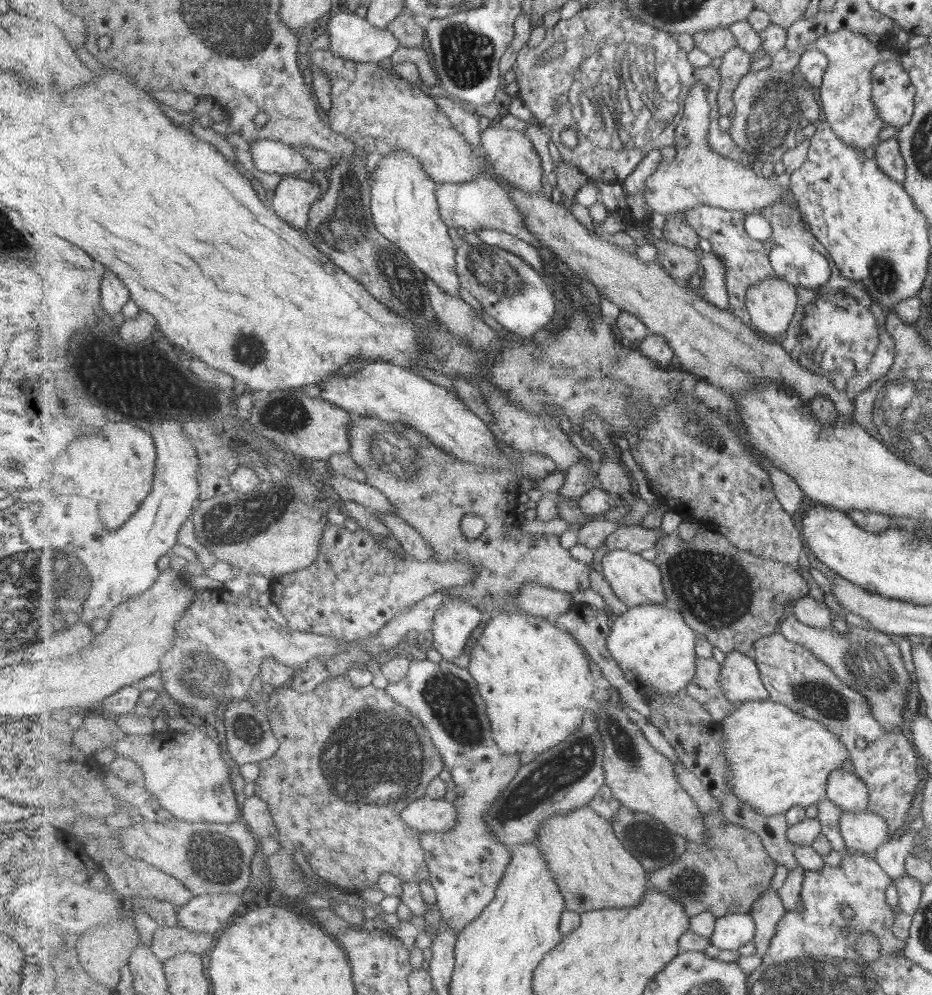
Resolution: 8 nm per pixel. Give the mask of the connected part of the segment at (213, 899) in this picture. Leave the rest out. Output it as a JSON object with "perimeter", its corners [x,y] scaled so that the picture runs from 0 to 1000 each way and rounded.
{"perimeter":[[[259,898],[209,899],[192,915],[192,932],[227,940],[242,933],[256,909]]]}

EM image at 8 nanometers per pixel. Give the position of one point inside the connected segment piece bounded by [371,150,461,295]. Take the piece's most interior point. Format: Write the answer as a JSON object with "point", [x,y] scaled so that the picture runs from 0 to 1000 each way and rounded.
{"point":[435,208]}

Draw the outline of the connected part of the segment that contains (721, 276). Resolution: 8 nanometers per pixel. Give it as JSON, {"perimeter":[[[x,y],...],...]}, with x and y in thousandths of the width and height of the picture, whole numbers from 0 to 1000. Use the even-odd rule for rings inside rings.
{"perimeter":[[[760,253],[755,255],[752,260],[752,266],[755,269],[755,287],[752,289],[746,289],[739,282],[733,283],[726,281],[730,285],[739,288],[741,292],[746,292],[750,298],[759,301],[761,305],[765,305],[776,311],[782,310],[782,294],[779,287],[779,272],[776,263],[771,261],[771,257],[767,253]]]}

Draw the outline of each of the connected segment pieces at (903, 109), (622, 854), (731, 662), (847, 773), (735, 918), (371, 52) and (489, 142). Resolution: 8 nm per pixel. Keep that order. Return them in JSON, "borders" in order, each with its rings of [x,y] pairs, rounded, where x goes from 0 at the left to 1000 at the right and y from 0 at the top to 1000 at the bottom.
{"borders":[[[[961,61],[943,62],[937,70],[937,102],[950,127],[965,129],[979,119],[982,88],[973,72]]],[[[632,809],[580,826],[576,846],[607,904],[608,916],[679,914],[692,904],[697,886],[690,867],[660,840],[656,825]]],[[[792,654],[779,658],[774,674],[777,699],[789,708],[826,703],[826,696],[808,659]]],[[[910,772],[892,776],[887,797],[887,802],[899,808],[905,815],[928,815],[932,812],[932,790],[922,782],[920,777]]],[[[786,917],[769,924],[763,941],[765,951],[774,955],[790,958],[795,951],[808,946],[812,938],[812,929],[807,918]]],[[[363,12],[355,15],[352,30],[355,52],[370,60],[402,63],[417,58],[426,48],[428,39],[416,28],[399,26],[383,14]]],[[[532,125],[529,129],[517,132],[517,148],[524,157],[524,162],[530,168],[530,173],[543,183],[559,188],[561,192],[568,194],[576,194],[586,189],[580,157],[576,155],[572,143],[563,137],[563,132],[558,133]]]]}

